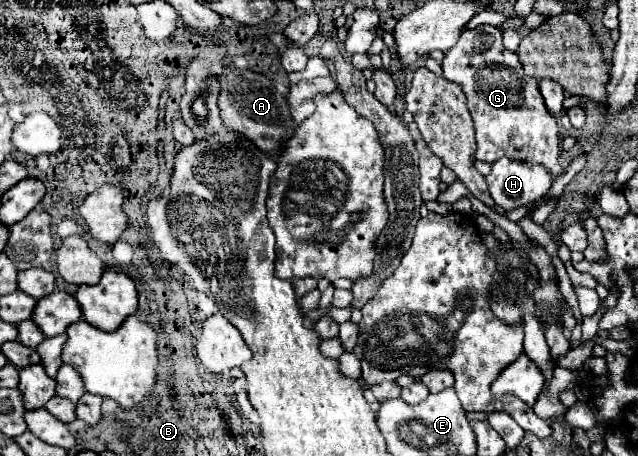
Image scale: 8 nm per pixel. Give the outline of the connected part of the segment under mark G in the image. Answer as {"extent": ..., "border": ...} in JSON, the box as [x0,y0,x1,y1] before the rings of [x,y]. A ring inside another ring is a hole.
{"extent":[443,24,565,180],"border":[[[481,24],[473,30],[463,30],[459,42],[445,54],[443,76],[463,86],[467,104],[475,124],[477,152],[475,158],[487,164],[507,156],[541,164],[557,180],[565,174],[559,164],[561,136],[555,116],[545,108],[539,92],[539,82],[523,72],[515,52],[501,44],[501,30],[491,24]]]}

